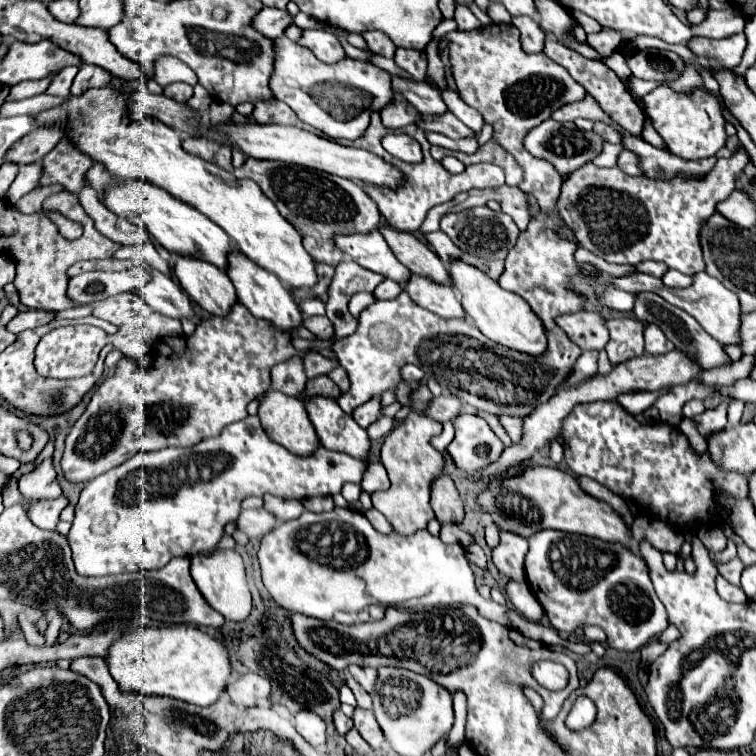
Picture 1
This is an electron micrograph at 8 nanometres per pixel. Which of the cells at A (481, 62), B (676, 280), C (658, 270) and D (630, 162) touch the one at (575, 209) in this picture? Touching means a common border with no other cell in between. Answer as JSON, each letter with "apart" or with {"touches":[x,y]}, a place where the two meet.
{"A":{"touches":[558,195]},"B":{"touches":[680,272]},"C":{"touches":[654,260]},"D":{"touches":[628,173]}}

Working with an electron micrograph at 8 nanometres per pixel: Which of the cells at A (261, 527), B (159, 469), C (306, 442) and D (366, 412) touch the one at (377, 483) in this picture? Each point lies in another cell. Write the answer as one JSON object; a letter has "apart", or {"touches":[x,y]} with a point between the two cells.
{"A":"apart","B":{"touches":[364,474]},"C":"apart","D":"apart"}

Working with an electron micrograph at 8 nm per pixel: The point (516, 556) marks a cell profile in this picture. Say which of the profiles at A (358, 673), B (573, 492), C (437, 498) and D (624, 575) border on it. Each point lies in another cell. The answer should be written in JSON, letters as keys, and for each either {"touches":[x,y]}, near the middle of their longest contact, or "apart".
{"A":"apart","B":{"touches":[514,532]},"C":"apart","D":{"touches":[524,560]}}

